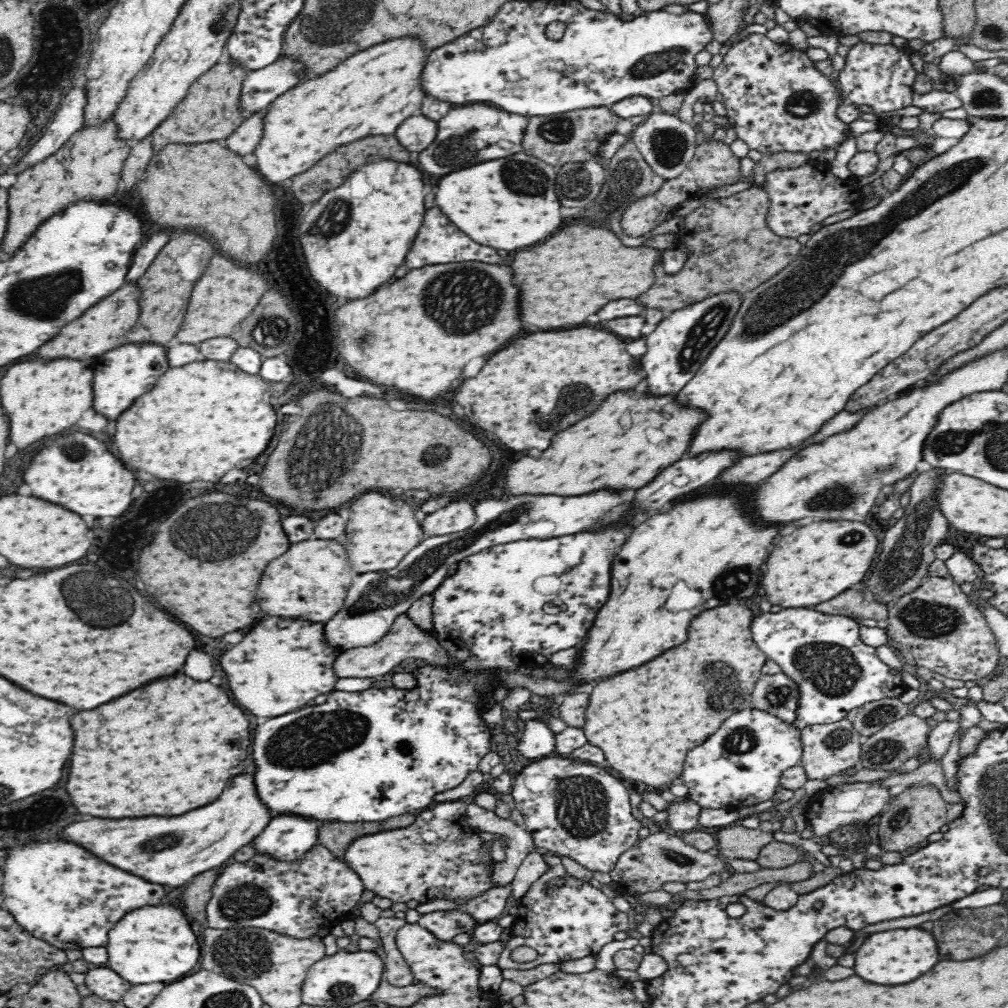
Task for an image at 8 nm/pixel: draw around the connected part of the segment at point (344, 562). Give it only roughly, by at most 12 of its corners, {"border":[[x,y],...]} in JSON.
{"border":[[336,540],[292,544],[270,562],[258,604],[328,622],[352,582]]}

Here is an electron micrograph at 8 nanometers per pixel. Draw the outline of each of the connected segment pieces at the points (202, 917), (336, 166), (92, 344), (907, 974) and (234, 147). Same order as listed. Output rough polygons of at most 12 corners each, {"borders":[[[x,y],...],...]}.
{"borders":[[[205,870],[182,888],[194,920],[207,922],[206,906],[219,876]],[[395,134],[340,146],[292,178],[290,190],[314,202],[358,166],[409,162]],[[136,284],[66,324],[38,354],[84,360],[120,346],[139,317]],[[918,928],[872,934],[856,950],[856,974],[906,984],[940,962]],[[264,112],[252,114],[226,140],[240,156],[252,152],[264,134]]]}

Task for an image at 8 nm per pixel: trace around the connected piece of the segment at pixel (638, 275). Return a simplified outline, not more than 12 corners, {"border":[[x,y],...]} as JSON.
{"border":[[568,226],[512,260],[522,322],[572,326],[654,284],[657,248]]}

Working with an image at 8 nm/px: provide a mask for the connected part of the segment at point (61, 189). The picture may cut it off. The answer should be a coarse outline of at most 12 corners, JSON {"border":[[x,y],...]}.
{"border":[[113,116],[18,174],[2,244],[16,254],[76,200],[113,197],[131,149]]}

